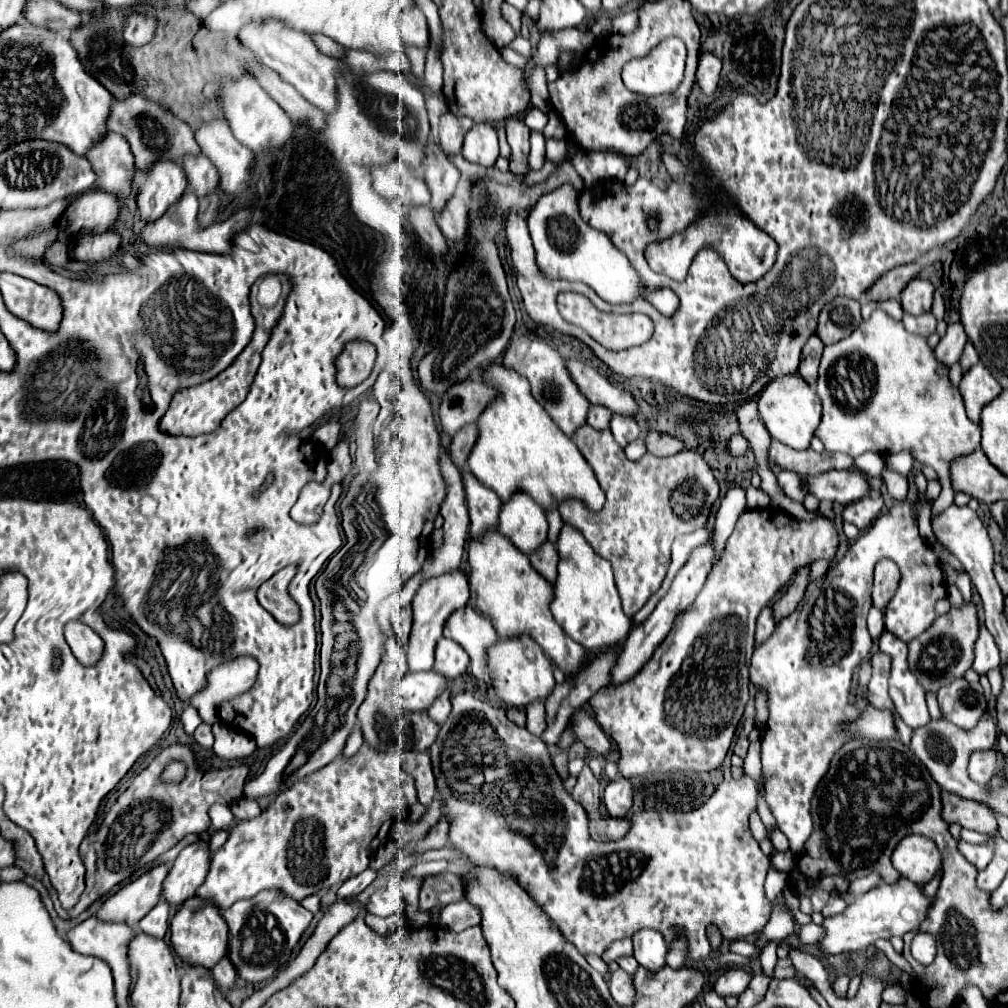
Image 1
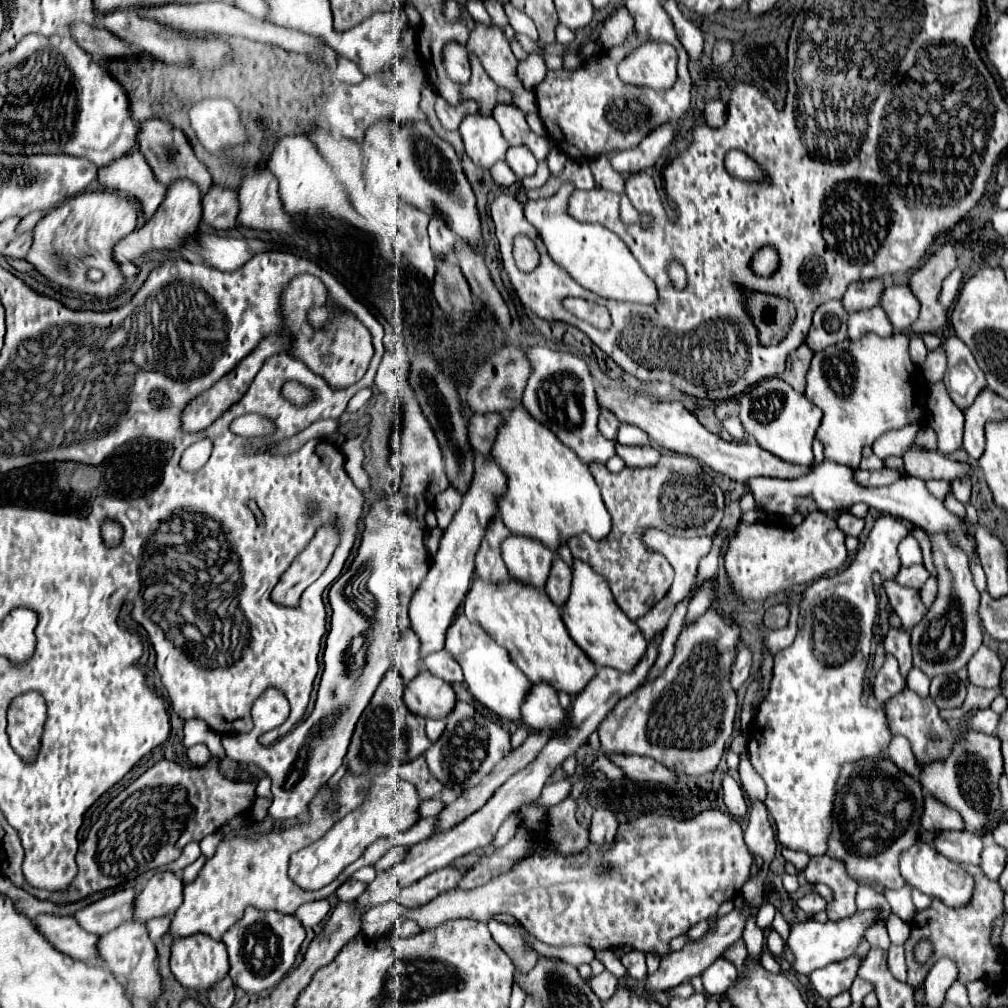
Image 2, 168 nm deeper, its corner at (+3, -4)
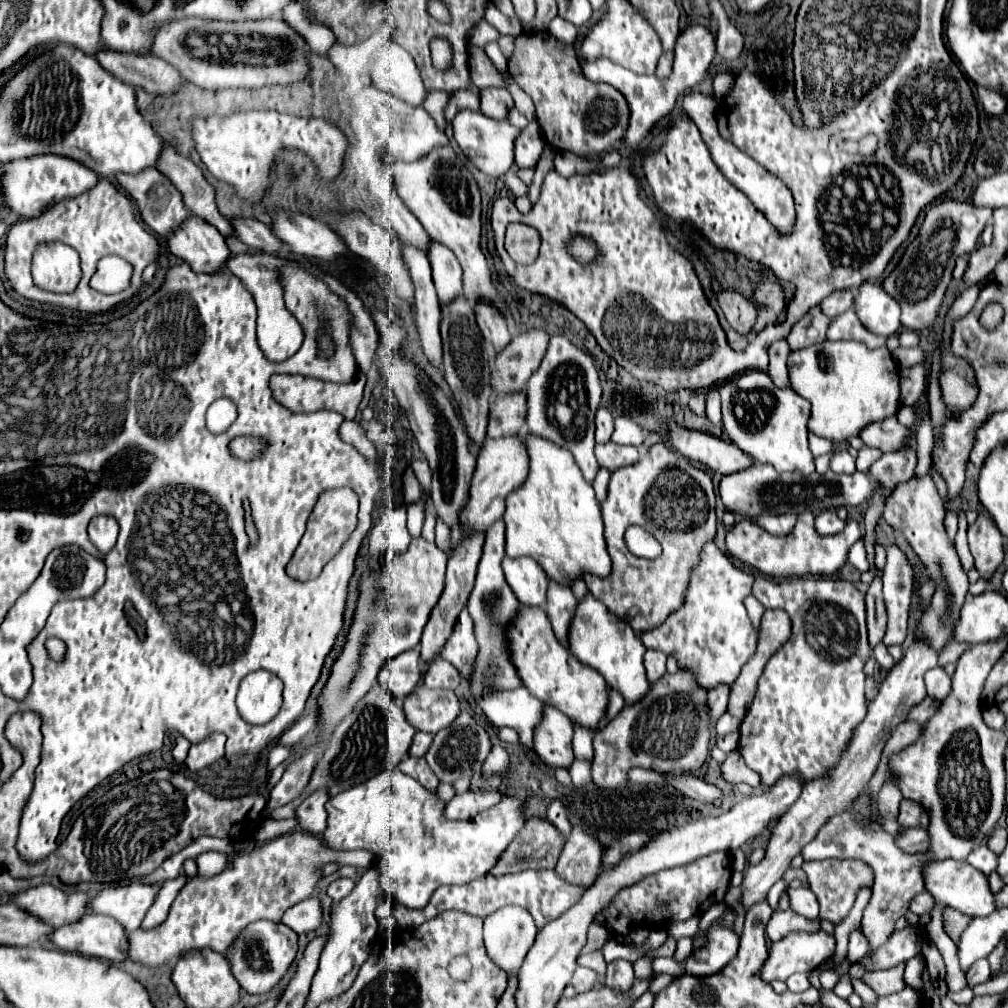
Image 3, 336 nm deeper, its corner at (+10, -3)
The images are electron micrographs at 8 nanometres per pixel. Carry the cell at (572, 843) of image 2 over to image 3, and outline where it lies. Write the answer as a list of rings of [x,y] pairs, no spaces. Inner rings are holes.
[[[532,818],[516,840],[500,854],[492,874],[502,876],[520,870],[548,870],[554,868],[564,848],[566,838],[546,820]]]

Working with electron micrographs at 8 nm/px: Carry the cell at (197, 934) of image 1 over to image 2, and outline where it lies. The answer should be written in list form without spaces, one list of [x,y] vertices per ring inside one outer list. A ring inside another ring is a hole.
[[[209,935],[173,939],[171,971],[183,987],[207,991],[229,973],[225,943]]]

